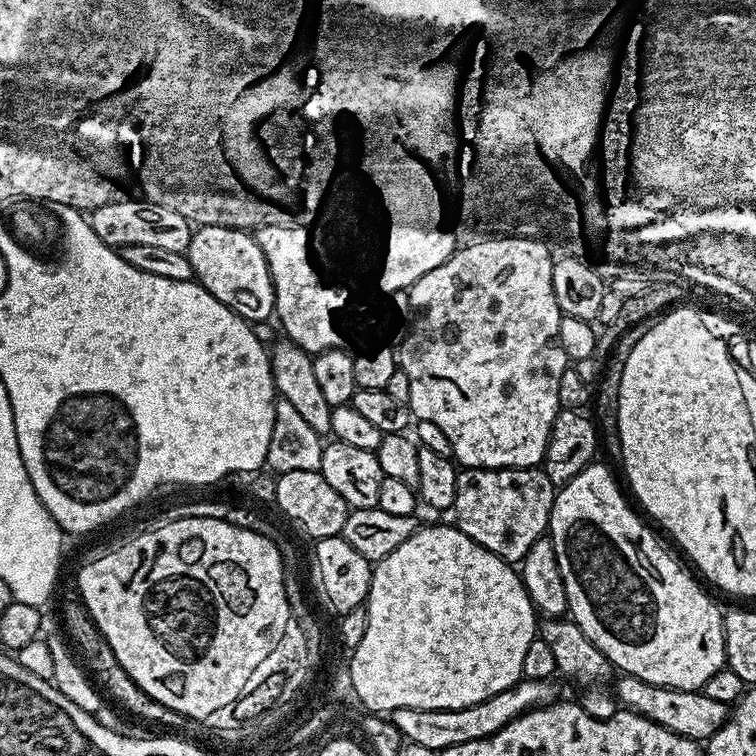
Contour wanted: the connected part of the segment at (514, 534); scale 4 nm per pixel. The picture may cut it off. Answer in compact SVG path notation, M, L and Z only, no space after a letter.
M461 467L456 474L456 497L452 503L454 513L456 512L456 520L454 519L455 527L466 533L471 540L478 542L486 550L490 550L494 554L498 554L498 558L509 562L523 561L524 556L530 550L530 546L534 546L534 542L538 542L540 536L545 535L548 531L548 523L550 522L550 514L554 506L554 498L556 497L558 488L550 482L550 478L546 478L543 467L535 468L466 468Z

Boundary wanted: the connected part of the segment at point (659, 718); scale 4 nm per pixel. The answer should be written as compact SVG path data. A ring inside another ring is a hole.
M627 674L619 678L621 680L617 682L616 688L614 687L614 695L627 711L637 712L639 716L650 718L658 722L658 726L679 736L685 736L697 742L707 742L729 718L729 705L714 702L714 698L706 698L702 690L683 692L677 688L663 688Z

